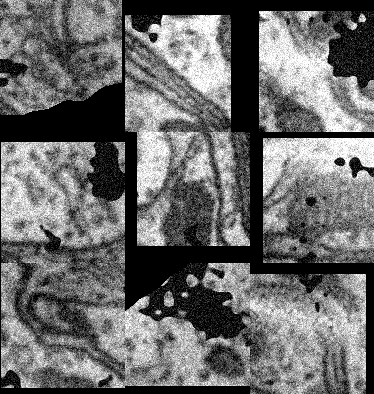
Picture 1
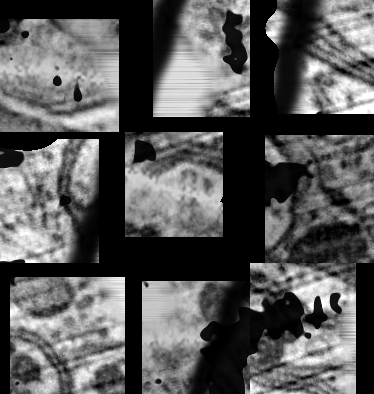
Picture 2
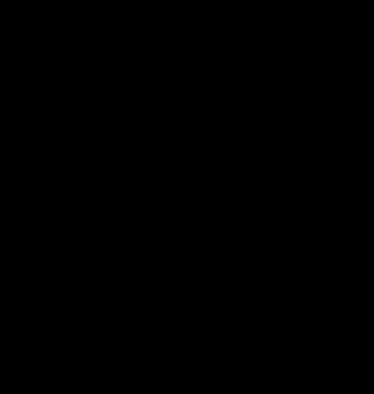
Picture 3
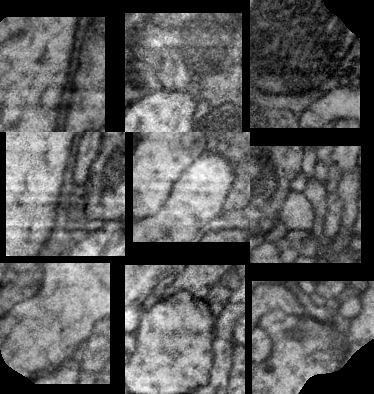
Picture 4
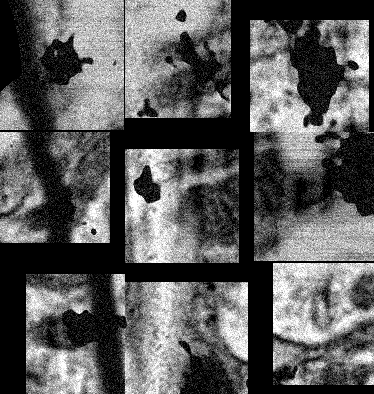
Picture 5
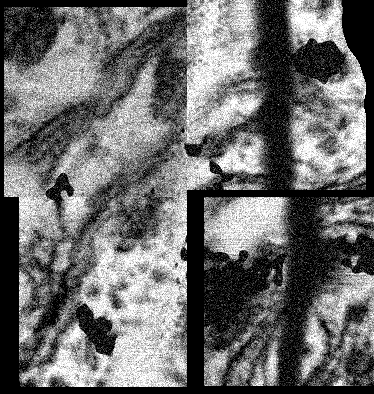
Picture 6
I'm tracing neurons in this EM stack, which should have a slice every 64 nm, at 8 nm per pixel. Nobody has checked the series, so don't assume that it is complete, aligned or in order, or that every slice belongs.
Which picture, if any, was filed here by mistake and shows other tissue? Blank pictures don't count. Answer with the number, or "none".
4

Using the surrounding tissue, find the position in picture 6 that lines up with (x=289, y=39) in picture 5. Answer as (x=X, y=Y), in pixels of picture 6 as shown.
(x=52, y=282)

